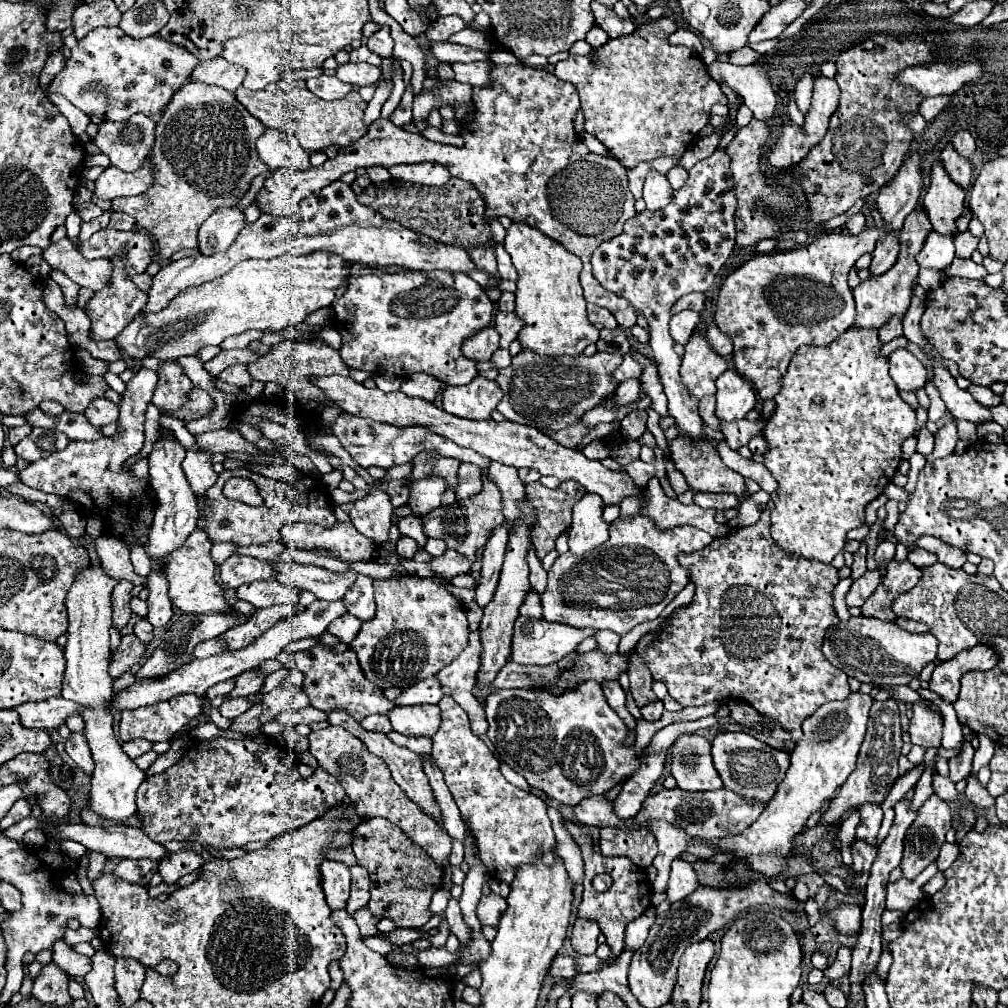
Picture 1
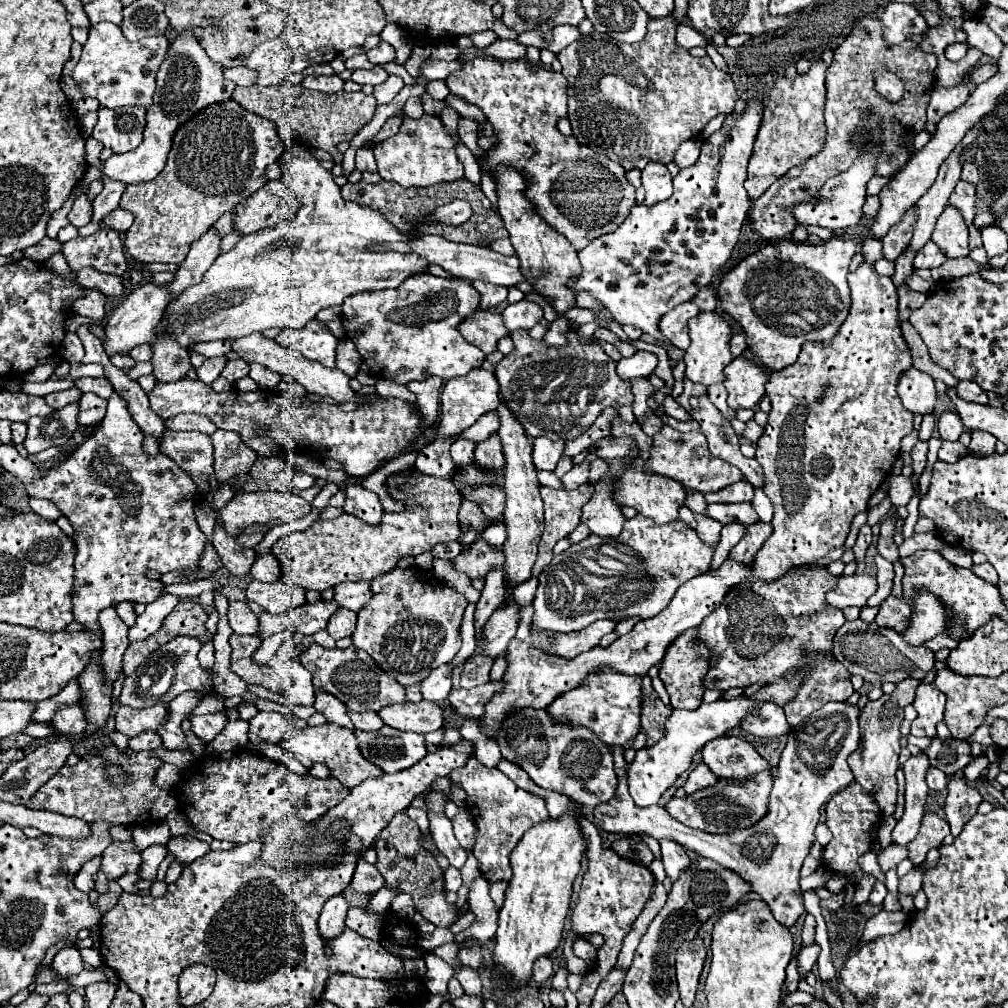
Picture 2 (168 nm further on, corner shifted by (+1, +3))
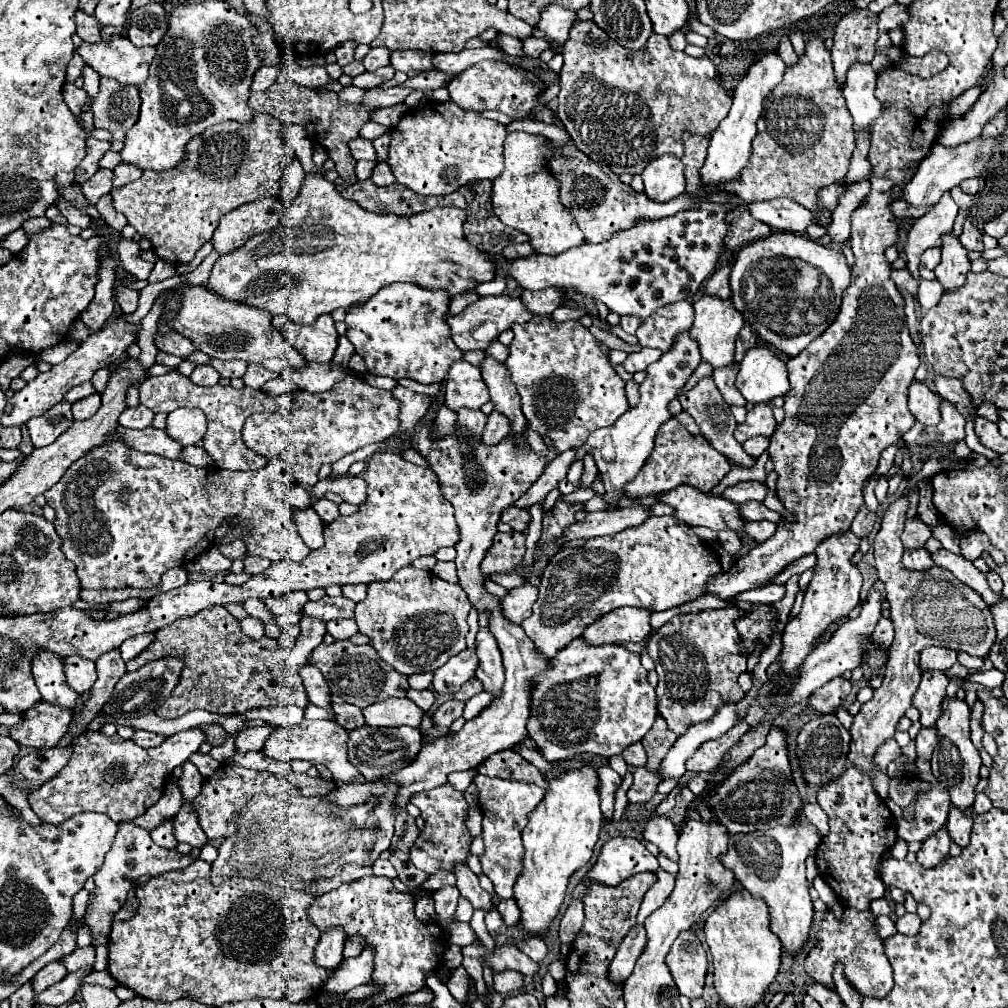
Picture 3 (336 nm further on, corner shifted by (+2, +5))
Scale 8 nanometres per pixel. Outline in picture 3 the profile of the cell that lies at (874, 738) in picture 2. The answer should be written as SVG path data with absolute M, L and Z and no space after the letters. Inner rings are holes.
M909 496L897 498L889 504L873 544L877 560L877 578L885 584L887 600L891 604L895 640L889 648L889 660L881 688L877 688L873 692L873 698L861 706L851 726L849 760L863 774L869 774L869 770L873 768L875 750L885 740L893 738L895 724L913 702L913 694L919 684L919 652L935 644L949 644L951 650L965 650L971 656L987 658L997 634L989 606L983 602L981 596L977 596L977 592L973 592L967 584L957 580L949 570L933 566L925 572L911 572L903 568L901 532L903 522L907 518L907 500Z

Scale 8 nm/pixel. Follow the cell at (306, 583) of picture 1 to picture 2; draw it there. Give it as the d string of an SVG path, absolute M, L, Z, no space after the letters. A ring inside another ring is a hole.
M264 554L256 558L250 574L260 582L276 582L278 578L282 578L282 566L278 566L278 558L274 558L274 554Z

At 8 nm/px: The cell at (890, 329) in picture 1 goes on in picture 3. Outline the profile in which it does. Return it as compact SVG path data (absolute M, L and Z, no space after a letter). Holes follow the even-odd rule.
M903 268L903 270L893 270L893 272L891 272L891 278L893 278L893 282L895 282L899 288L909 290L911 294L917 294L917 286L919 286L919 284L913 280L913 276L909 274L907 268Z

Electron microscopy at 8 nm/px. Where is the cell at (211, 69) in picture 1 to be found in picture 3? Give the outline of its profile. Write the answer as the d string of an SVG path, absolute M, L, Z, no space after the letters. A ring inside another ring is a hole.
M261 66L253 78L251 90L267 90L271 84L275 84L277 72L279 72L279 66Z

